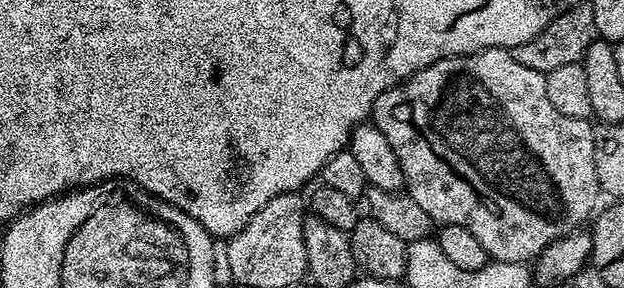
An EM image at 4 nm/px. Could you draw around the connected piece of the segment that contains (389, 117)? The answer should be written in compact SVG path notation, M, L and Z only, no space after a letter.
M492 48L481 50L475 54L468 54L460 58L445 58L413 76L405 82L385 90L374 102L372 121L380 132L392 144L392 152L396 152L396 160L400 160L400 168L404 172L405 193L410 195L428 216L436 224L463 225L472 232L483 245L484 252L495 262L521 262L530 264L538 255L552 244L575 233L579 228L591 221L595 213L600 191L596 180L596 164L592 164L592 144L594 143L594 126L587 119L573 118L572 116L560 116L556 108L552 108L552 100L548 100L548 88L546 87L546 75L536 72L532 68L524 68L514 59L513 53L506 48Z

